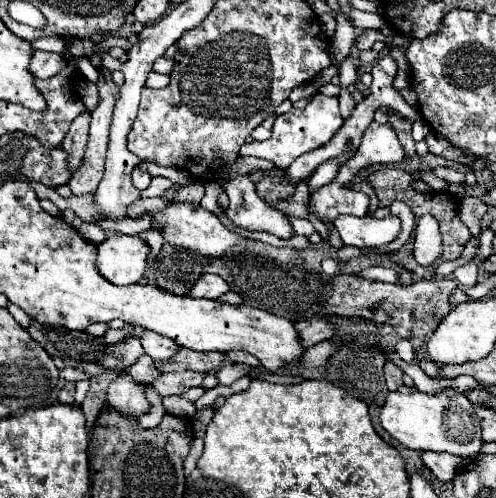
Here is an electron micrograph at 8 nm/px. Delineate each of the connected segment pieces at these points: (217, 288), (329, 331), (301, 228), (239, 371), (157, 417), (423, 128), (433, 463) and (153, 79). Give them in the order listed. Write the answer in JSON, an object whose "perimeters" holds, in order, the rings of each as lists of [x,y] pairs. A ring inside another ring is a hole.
{"perimeters":[[[[204,274],[202,278],[198,278],[198,284],[194,284],[194,288],[190,288],[190,296],[194,298],[208,298],[208,300],[216,300],[220,298],[224,292],[228,292],[230,286],[214,274]]],[[[302,320],[302,322],[296,322],[296,330],[298,330],[298,336],[300,336],[300,344],[302,348],[310,348],[326,338],[330,338],[334,334],[334,326],[324,322],[324,320]]],[[[290,218],[292,226],[294,226],[294,232],[296,234],[302,234],[302,236],[310,236],[314,232],[310,220],[304,220],[304,218]]],[[[226,364],[216,372],[216,378],[218,378],[220,384],[230,386],[234,380],[244,376],[246,372],[248,372],[248,366],[244,366],[244,364]]],[[[156,399],[156,404],[150,403],[150,406],[150,412],[140,418],[140,426],[142,428],[156,428],[160,424],[160,420],[162,420],[162,412],[166,412],[162,404],[162,399]]],[[[418,118],[418,120],[412,124],[412,136],[414,136],[414,140],[420,142],[420,140],[424,140],[428,134],[430,134],[430,126],[426,124],[426,120]]],[[[420,452],[420,454],[422,454],[422,462],[442,482],[450,482],[454,478],[456,468],[466,464],[464,458],[452,456],[452,454],[444,454],[444,452]]],[[[153,71],[148,74],[145,86],[148,88],[164,88],[170,82],[170,78],[167,75],[160,75]]]]}

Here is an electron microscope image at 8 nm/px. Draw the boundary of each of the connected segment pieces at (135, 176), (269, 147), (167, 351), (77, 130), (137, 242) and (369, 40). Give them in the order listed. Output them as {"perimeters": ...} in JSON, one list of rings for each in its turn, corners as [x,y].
{"perimeters":[[[[136,168],[134,172],[132,172],[132,184],[136,186],[136,188],[140,188],[140,190],[146,190],[148,188],[148,184],[150,184],[150,174],[148,172],[142,172],[140,168]]],[[[314,94],[308,102],[306,108],[302,110],[290,110],[282,116],[276,118],[274,128],[272,128],[272,136],[266,142],[252,142],[252,144],[244,144],[240,148],[240,156],[254,156],[254,158],[264,158],[270,160],[276,168],[284,170],[292,164],[292,160],[296,160],[298,156],[302,156],[304,152],[310,152],[322,144],[326,144],[336,132],[338,128],[344,124],[340,110],[338,110],[338,98],[336,96],[324,96],[324,94]]],[[[144,332],[142,348],[154,360],[170,360],[170,356],[174,356],[174,352],[178,352],[180,346],[174,344],[174,340],[166,338],[166,336],[158,336],[156,332]]],[[[84,110],[82,114],[78,114],[78,118],[72,120],[70,130],[66,134],[66,138],[62,140],[62,148],[68,152],[68,164],[70,170],[76,170],[80,166],[80,160],[84,156],[86,150],[86,142],[88,142],[88,128],[90,128],[90,110]]],[[[116,234],[98,244],[98,270],[116,286],[136,284],[146,270],[150,246],[140,236]]],[[[368,30],[368,32],[364,32],[364,34],[360,34],[358,38],[356,38],[356,48],[358,50],[370,50],[372,46],[374,46],[374,42],[381,41],[385,44],[391,43],[390,37],[384,37],[381,32],[378,30]]]]}

